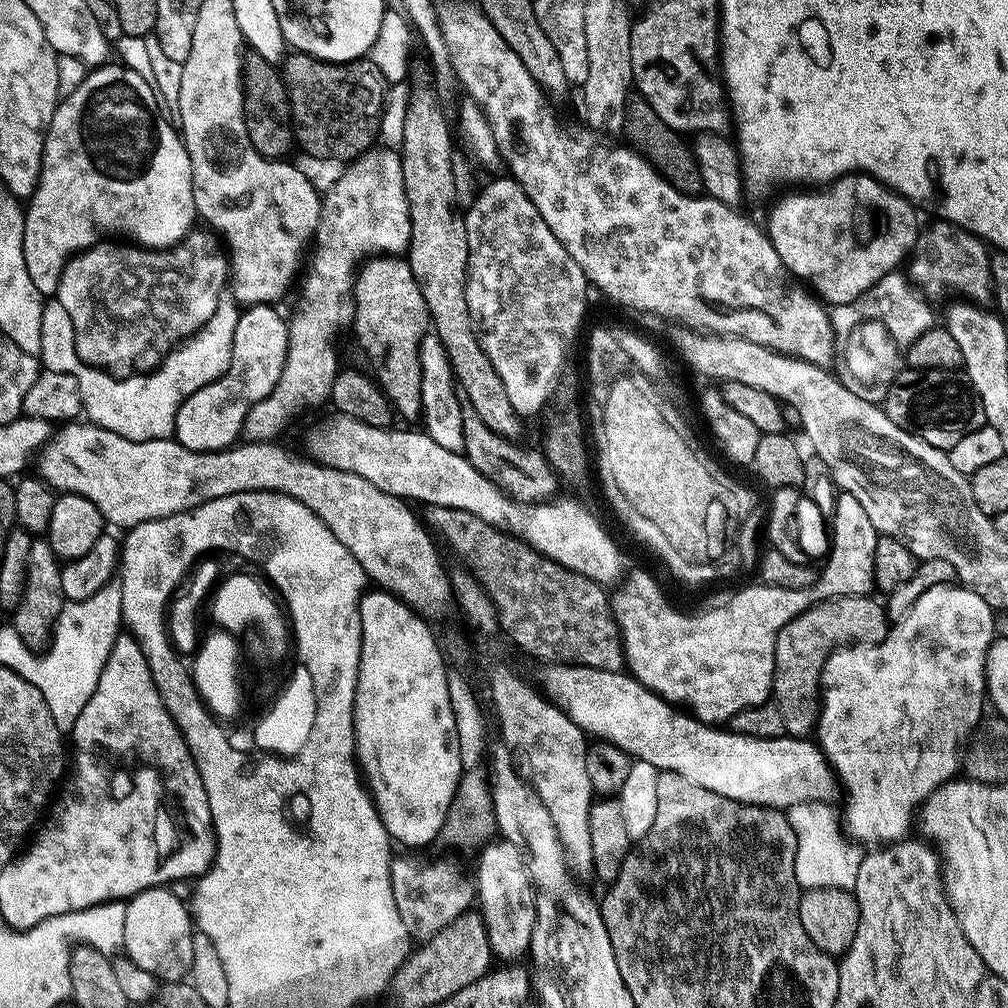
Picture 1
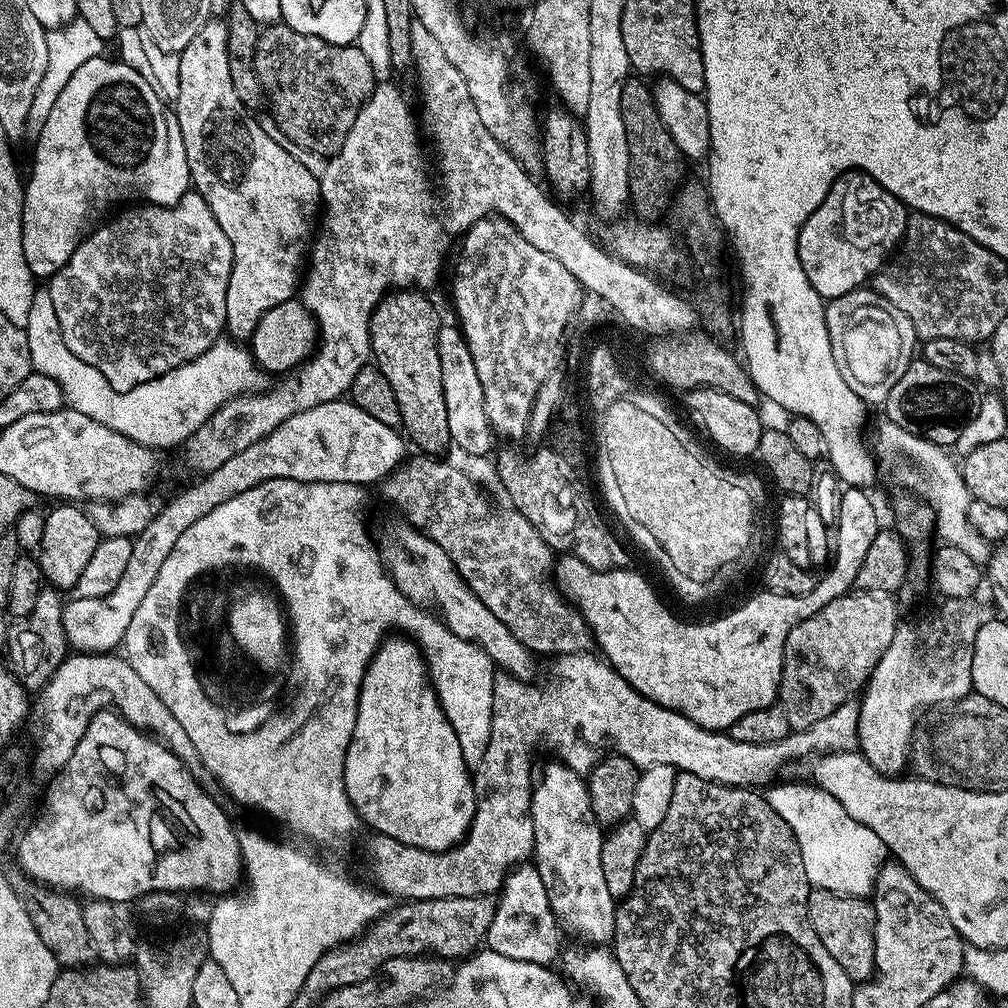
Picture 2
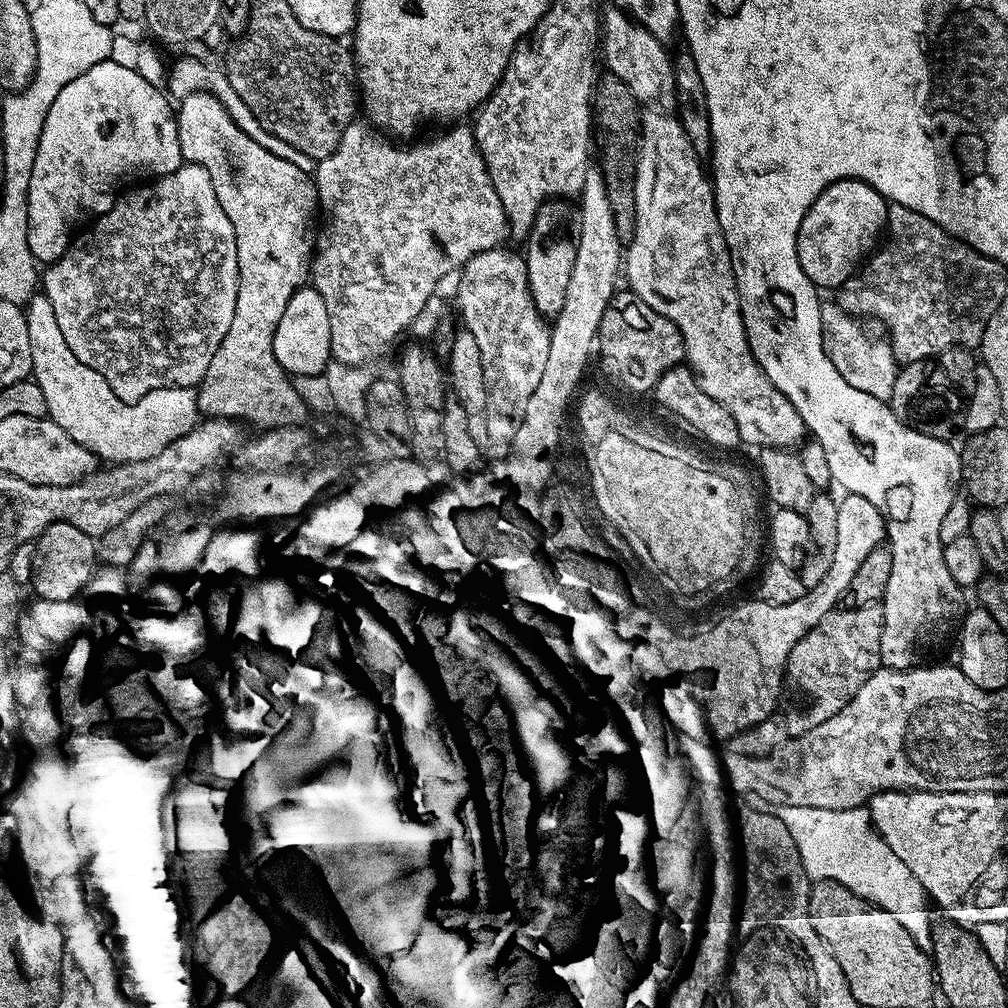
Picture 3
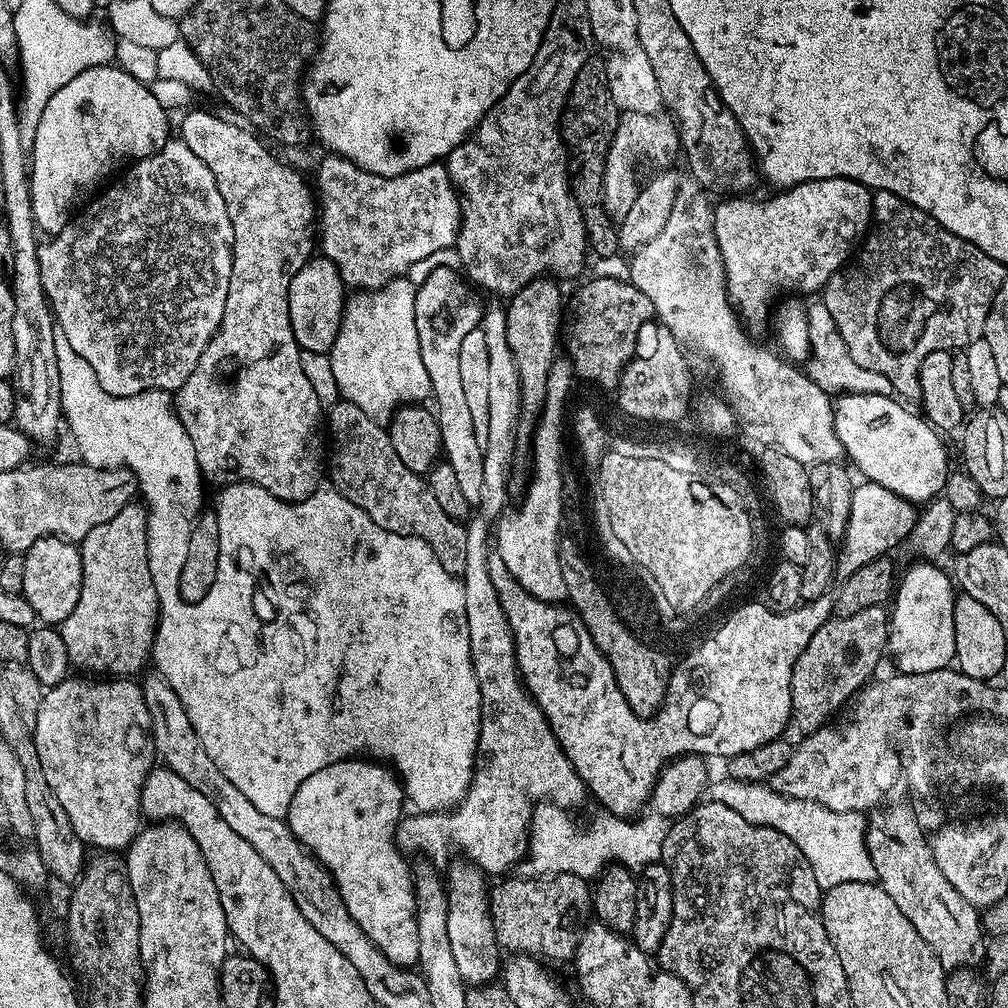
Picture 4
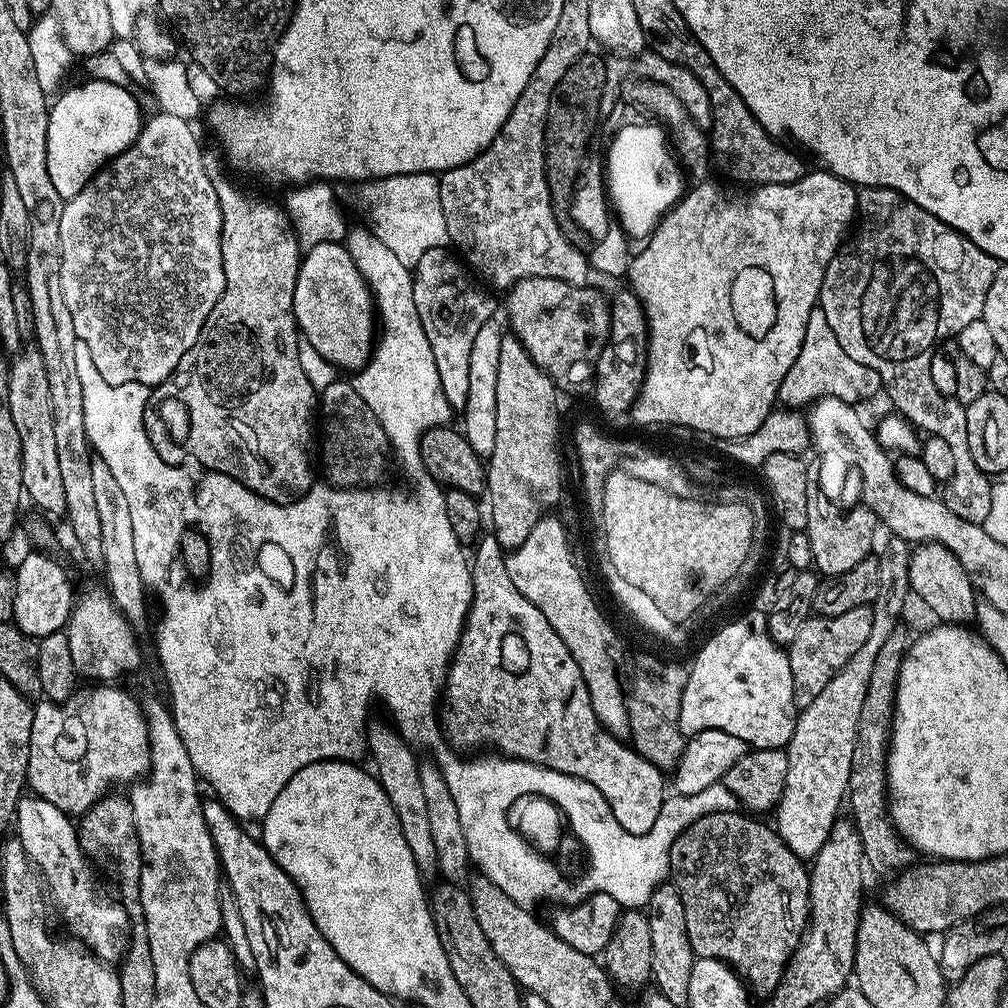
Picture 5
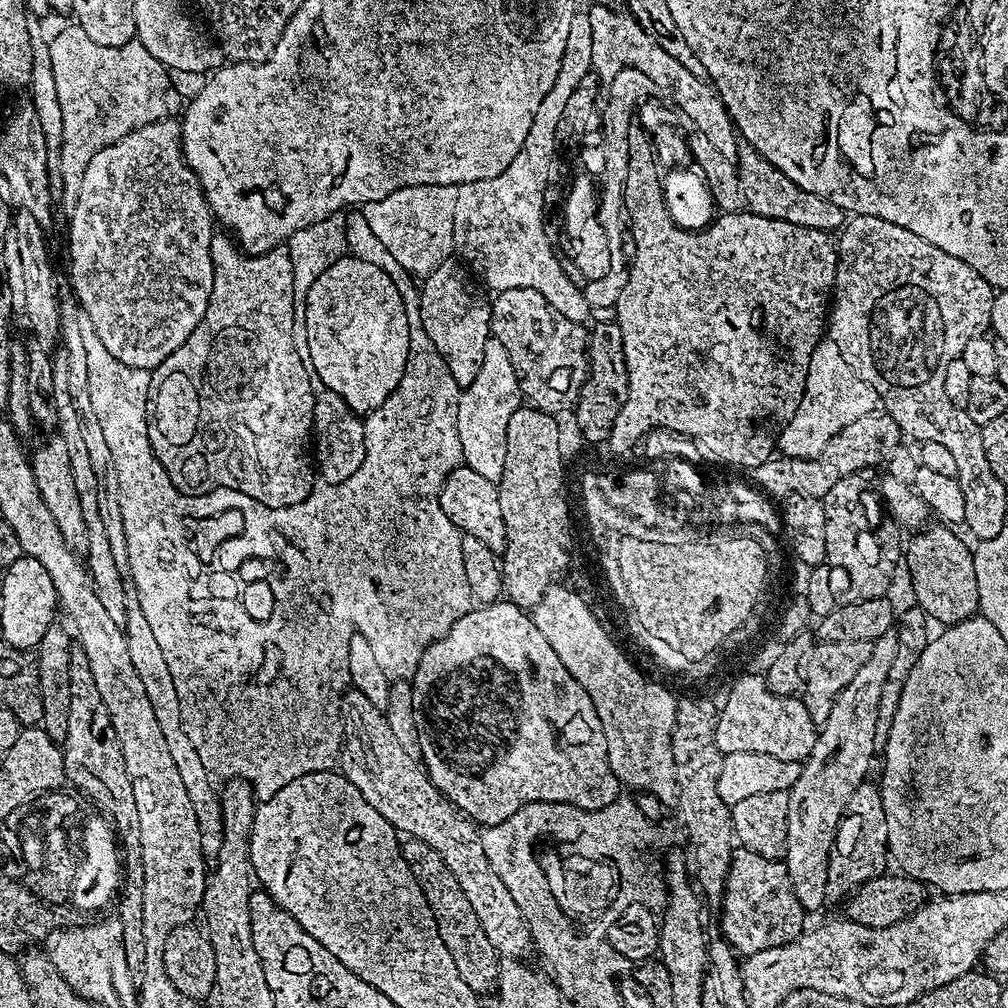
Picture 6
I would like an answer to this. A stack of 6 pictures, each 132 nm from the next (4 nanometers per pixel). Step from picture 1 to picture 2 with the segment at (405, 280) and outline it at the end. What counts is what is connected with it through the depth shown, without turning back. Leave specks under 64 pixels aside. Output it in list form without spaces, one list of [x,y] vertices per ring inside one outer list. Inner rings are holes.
[[[392,290],[372,311],[370,318],[370,342],[372,343],[371,359],[376,367],[386,374],[386,382],[394,389],[394,398],[398,398],[400,422],[407,439],[417,444],[419,451],[429,458],[440,458],[450,448],[450,426],[446,422],[446,400],[442,394],[442,368],[438,362],[438,334],[442,317],[432,305],[431,295],[420,290]]]

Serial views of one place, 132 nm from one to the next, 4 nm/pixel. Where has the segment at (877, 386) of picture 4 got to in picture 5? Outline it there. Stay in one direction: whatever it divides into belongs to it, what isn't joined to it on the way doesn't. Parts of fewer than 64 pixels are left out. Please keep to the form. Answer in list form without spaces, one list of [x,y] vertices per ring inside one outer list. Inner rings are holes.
[[[819,306],[810,314],[812,324],[806,322],[806,338],[802,338],[802,350],[796,353],[794,366],[788,368],[786,378],[780,384],[779,403],[791,405],[792,392],[807,402],[823,400],[825,396],[833,396],[853,406],[859,400],[868,400],[871,396],[881,395],[882,385],[878,370],[870,370],[870,366],[862,366],[838,346],[838,338],[834,338],[834,330],[830,330],[830,322],[826,322],[826,314],[822,314]]]

